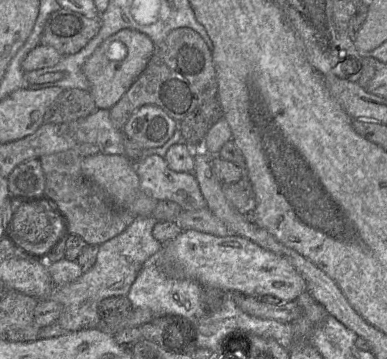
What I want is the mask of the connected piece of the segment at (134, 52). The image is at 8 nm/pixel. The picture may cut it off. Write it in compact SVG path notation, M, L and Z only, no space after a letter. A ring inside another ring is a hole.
M123 29L103 41L83 65L83 73L90 83L90 93L98 109L111 109L145 70L155 44L136 30Z

